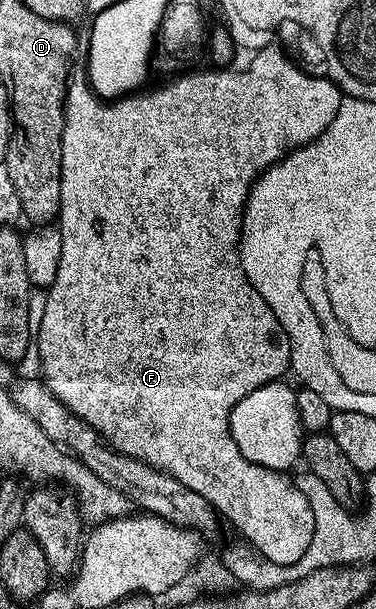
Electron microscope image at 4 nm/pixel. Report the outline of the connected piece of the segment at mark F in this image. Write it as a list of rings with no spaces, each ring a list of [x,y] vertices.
[[[278,48],[260,49],[259,52],[251,58],[250,65],[248,65],[243,72],[230,72],[232,70],[211,71],[212,72],[190,72],[187,76],[178,76],[175,80],[170,80],[167,84],[162,84],[159,88],[152,89],[151,92],[138,90],[131,95],[121,96],[118,99],[102,99],[87,83],[85,67],[78,66],[73,69],[70,82],[66,85],[66,121],[64,122],[64,134],[62,135],[62,185],[60,186],[62,209],[58,211],[57,218],[57,223],[60,225],[62,234],[60,262],[59,269],[56,271],[55,281],[52,282],[46,292],[44,318],[40,318],[40,326],[36,330],[36,354],[42,363],[40,376],[46,385],[46,389],[56,398],[60,398],[60,402],[64,402],[64,406],[68,406],[68,410],[72,410],[72,414],[76,414],[76,418],[82,419],[88,426],[98,431],[115,450],[128,454],[132,458],[136,458],[145,464],[151,464],[156,470],[167,472],[169,476],[176,478],[176,482],[184,482],[184,486],[188,486],[188,490],[196,490],[196,494],[203,496],[225,519],[226,516],[230,519],[231,526],[242,535],[239,537],[241,537],[245,543],[249,544],[262,559],[273,564],[295,564],[296,562],[300,562],[300,558],[304,558],[304,554],[308,550],[308,546],[314,537],[314,515],[312,514],[310,497],[299,490],[297,483],[295,483],[293,479],[289,480],[288,477],[290,476],[287,475],[285,471],[266,469],[262,465],[256,465],[252,463],[252,461],[249,461],[237,448],[237,442],[233,440],[229,428],[229,418],[232,414],[233,407],[236,406],[245,395],[250,394],[258,387],[285,377],[290,367],[290,343],[288,342],[288,334],[284,334],[280,322],[276,322],[276,314],[272,314],[268,302],[264,302],[264,298],[260,298],[260,294],[252,286],[252,282],[248,282],[248,278],[240,266],[238,242],[242,239],[242,209],[246,207],[246,199],[250,193],[250,187],[252,187],[255,180],[257,180],[266,169],[273,166],[277,160],[282,160],[287,154],[294,151],[295,148],[302,148],[304,145],[316,139],[320,134],[324,134],[324,130],[332,122],[332,118],[336,118],[336,110],[340,110],[340,102],[344,98],[344,93],[333,80],[327,78],[325,75],[309,76],[304,69],[297,68]]]

